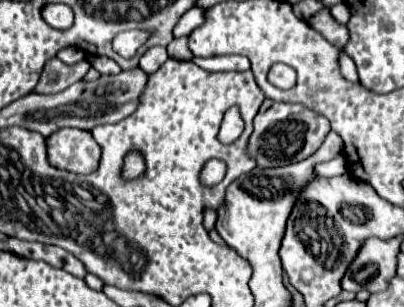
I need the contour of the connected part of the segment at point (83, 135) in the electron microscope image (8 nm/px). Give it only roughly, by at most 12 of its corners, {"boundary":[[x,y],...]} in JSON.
{"boundary":[[89,132],[47,138],[51,166],[91,174],[101,148]]}

